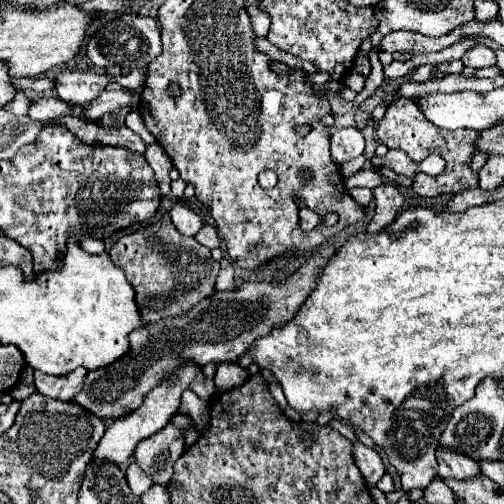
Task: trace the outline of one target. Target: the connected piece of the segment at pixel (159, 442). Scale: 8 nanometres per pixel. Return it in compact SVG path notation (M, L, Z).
M178 412L164 428L164 432L154 434L152 438L146 438L136 448L134 452L136 464L152 478L154 484L166 486L170 482L174 474L172 466L184 452L184 440L180 432L190 426L192 426L192 420L186 414Z

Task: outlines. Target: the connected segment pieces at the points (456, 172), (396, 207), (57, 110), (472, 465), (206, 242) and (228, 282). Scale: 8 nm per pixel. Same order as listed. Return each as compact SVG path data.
M402 98L402 100L394 100L386 108L384 118L376 126L376 132L378 132L378 140L384 146L404 150L408 154L408 158L416 164L420 164L430 154L440 154L446 160L446 168L438 176L428 176L422 172L416 174L416 178L412 182L412 188L416 194L434 198L434 196L442 196L442 194L458 194L460 190L478 186L478 172L472 170L470 164L472 164L472 156L476 154L476 142L480 138L480 130L444 130L444 128L438 128L432 122L428 122L428 118L424 116L416 98Z
M380 184L374 188L374 200L376 200L376 214L372 222L368 224L370 232L380 232L380 228L388 226L396 218L396 214L404 206L404 196L394 184Z
M40 98L38 102L32 102L30 112L28 112L30 118L36 118L44 124L50 124L56 118L66 116L66 114L80 116L80 110L72 110L72 106L64 106L64 102L60 102L60 98Z
M438 448L436 452L438 458L438 476L440 478L456 478L456 480L470 480L480 476L480 466L478 462L472 462L470 458L464 458L456 452Z
M206 224L202 230L200 230L200 234L196 234L194 236L202 246L206 246L206 248L218 248L220 246L220 238L218 238L218 232L216 232L216 228L214 226L210 226L210 224Z
M222 258L220 260L220 274L218 274L218 280L216 280L216 290L234 290L234 270L232 270L232 264L228 258Z

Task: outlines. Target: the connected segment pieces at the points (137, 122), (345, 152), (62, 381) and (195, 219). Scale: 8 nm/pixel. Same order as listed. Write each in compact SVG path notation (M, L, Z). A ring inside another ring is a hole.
M130 112L130 114L126 116L126 126L128 126L132 132L136 132L146 144L152 144L152 142L154 142L152 134L150 134L148 128L144 126L144 120L142 120L142 116L140 116L138 112Z
M340 128L332 136L332 160L342 164L364 152L364 136L356 128Z
M80 366L76 370L72 370L66 376L48 376L44 372L34 372L34 386L40 394L54 398L54 400L72 400L82 388L84 388L84 380L86 380L86 368Z
M176 202L170 210L172 222L176 226L176 230L184 236L194 236L202 226L204 226L204 218L200 214L196 214L192 208L188 208L182 202Z

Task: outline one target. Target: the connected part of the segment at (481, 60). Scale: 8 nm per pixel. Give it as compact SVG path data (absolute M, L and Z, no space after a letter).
M476 46L472 50L468 50L464 54L462 62L464 62L464 66L470 66L474 69L492 67L497 63L495 52L488 46Z

